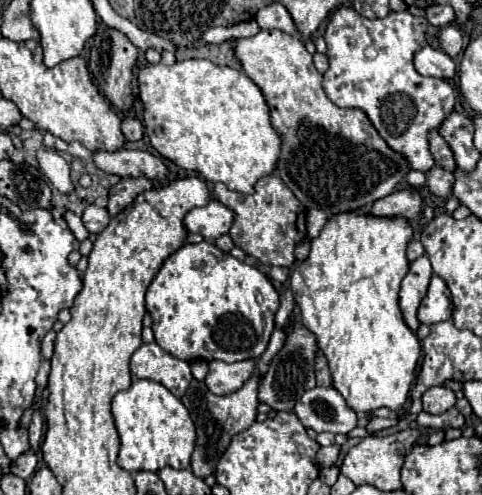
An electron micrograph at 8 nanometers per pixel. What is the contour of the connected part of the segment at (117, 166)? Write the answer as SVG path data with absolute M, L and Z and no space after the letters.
M116 150L116 152L94 152L94 162L100 170L108 174L116 174L120 178L126 176L144 176L150 180L162 180L168 174L166 164L146 152L146 150Z

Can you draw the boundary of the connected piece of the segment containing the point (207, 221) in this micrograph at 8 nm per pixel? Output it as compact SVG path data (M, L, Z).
M210 200L202 208L192 208L184 216L184 228L188 232L202 234L206 240L216 240L222 234L228 234L232 222L234 212L230 212L230 208L226 208L218 200Z

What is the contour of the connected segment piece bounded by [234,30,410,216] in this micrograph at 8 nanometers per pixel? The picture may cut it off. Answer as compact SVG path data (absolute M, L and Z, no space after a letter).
M260 30L252 38L242 38L234 46L238 60L248 78L262 90L272 116L272 126L282 136L282 154L278 162L278 176L298 196L306 208L320 208L328 216L350 210L364 210L378 198L388 196L404 182L410 172L408 160L394 152L372 126L368 116L360 108L340 108L328 100L322 90L322 74L314 68L312 54L304 48L298 36L290 36L280 30Z

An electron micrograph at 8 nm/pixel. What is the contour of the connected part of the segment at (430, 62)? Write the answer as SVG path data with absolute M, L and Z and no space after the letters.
M430 46L422 48L420 52L416 52L414 64L416 64L416 70L418 70L422 76L436 76L436 78L450 80L450 78L454 78L454 74L456 74L456 64L454 64L454 60L452 60L446 52L434 50L434 48L430 48Z

